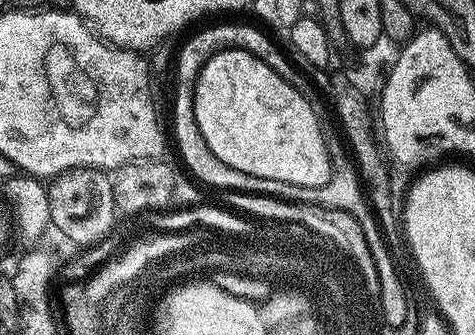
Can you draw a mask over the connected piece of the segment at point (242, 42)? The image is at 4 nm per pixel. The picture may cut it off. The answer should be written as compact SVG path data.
M254 22L251 23L215 23L212 27L201 28L200 31L192 30L190 32L192 35L179 47L179 56L175 59L175 100L171 103L171 131L175 134L175 147L179 150L184 165L191 170L192 180L207 179L207 182L210 183L230 183L232 187L247 187L252 190L287 195L287 199L302 196L316 208L335 208L348 211L361 227L361 232L364 234L365 241L368 242L368 247L372 251L373 261L376 265L391 267L391 263L388 263L389 254L384 251L379 234L376 234L376 228L380 225L380 222L363 190L363 184L359 181L359 173L355 167L347 171L347 175L343 175L343 179L331 179L320 187L302 187L301 185L289 185L285 181L269 181L265 177L253 177L249 173L241 173L237 169L225 165L212 153L209 145L205 145L205 137L201 137L201 129L197 129L197 121L193 113L193 97L195 96L195 81L209 57L219 51L241 49L261 57L280 77L283 78L287 75L284 80L291 79L289 85L303 83L303 80L307 77L302 70L298 71L283 56L282 49L266 35L268 32L262 26L256 25Z

